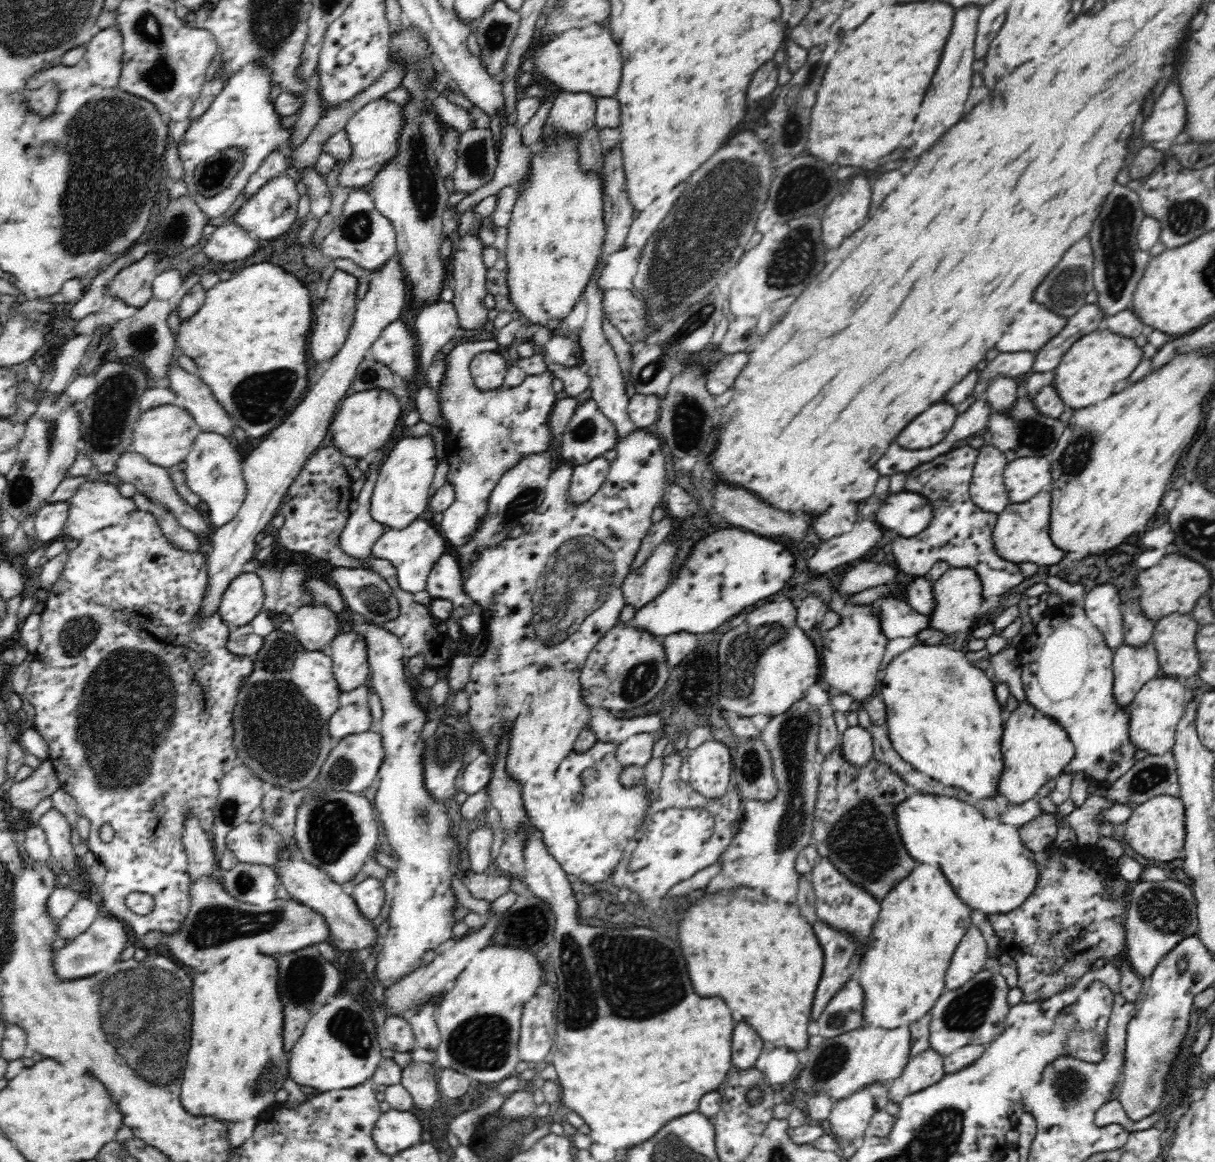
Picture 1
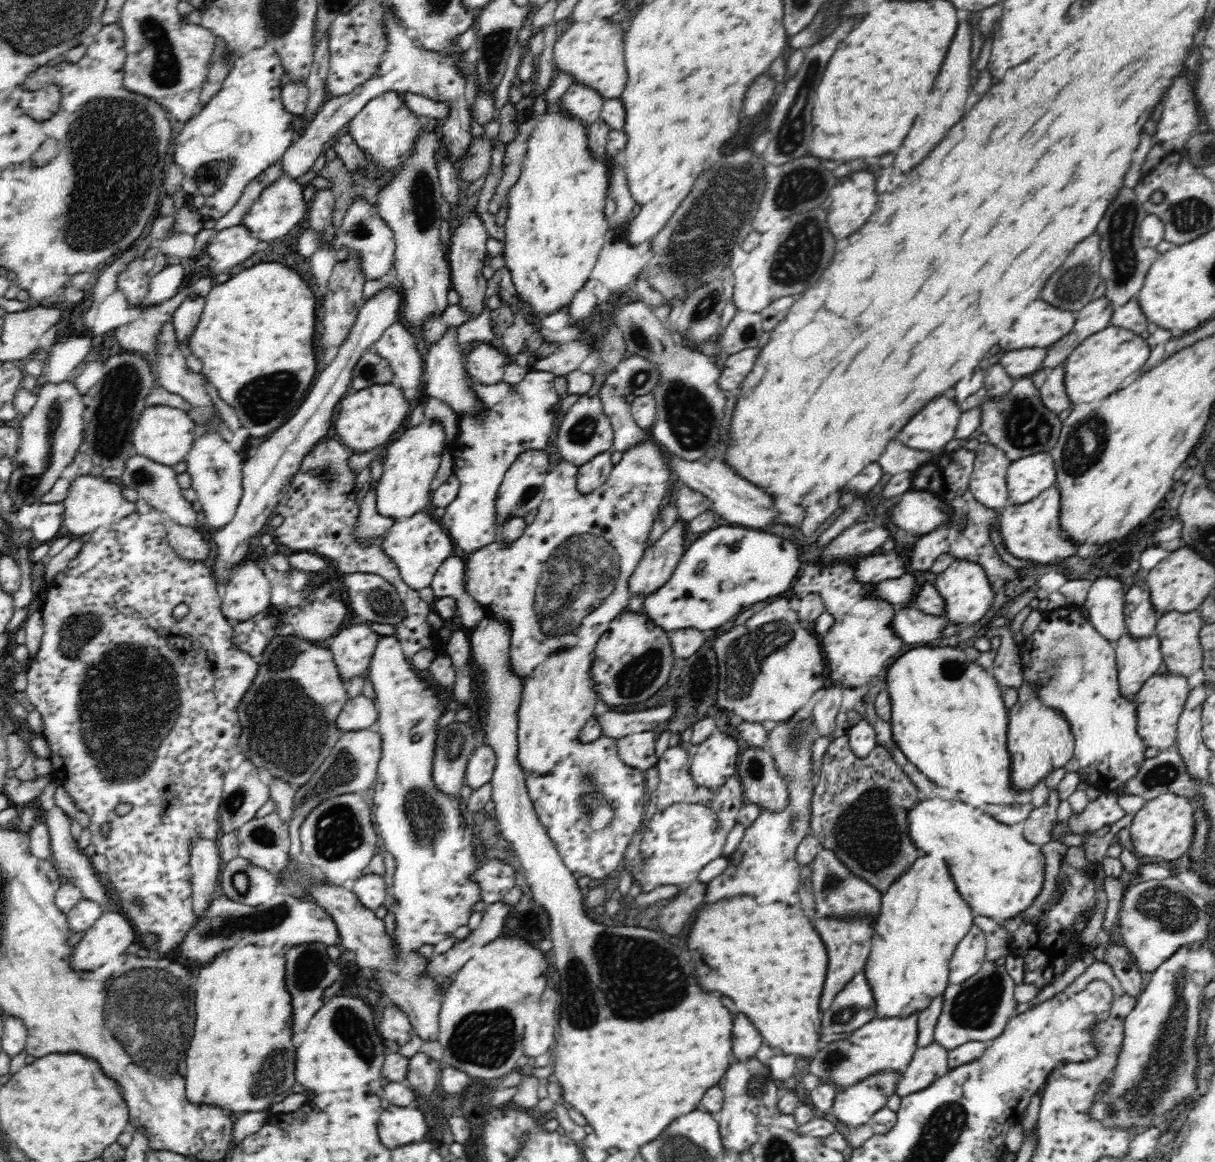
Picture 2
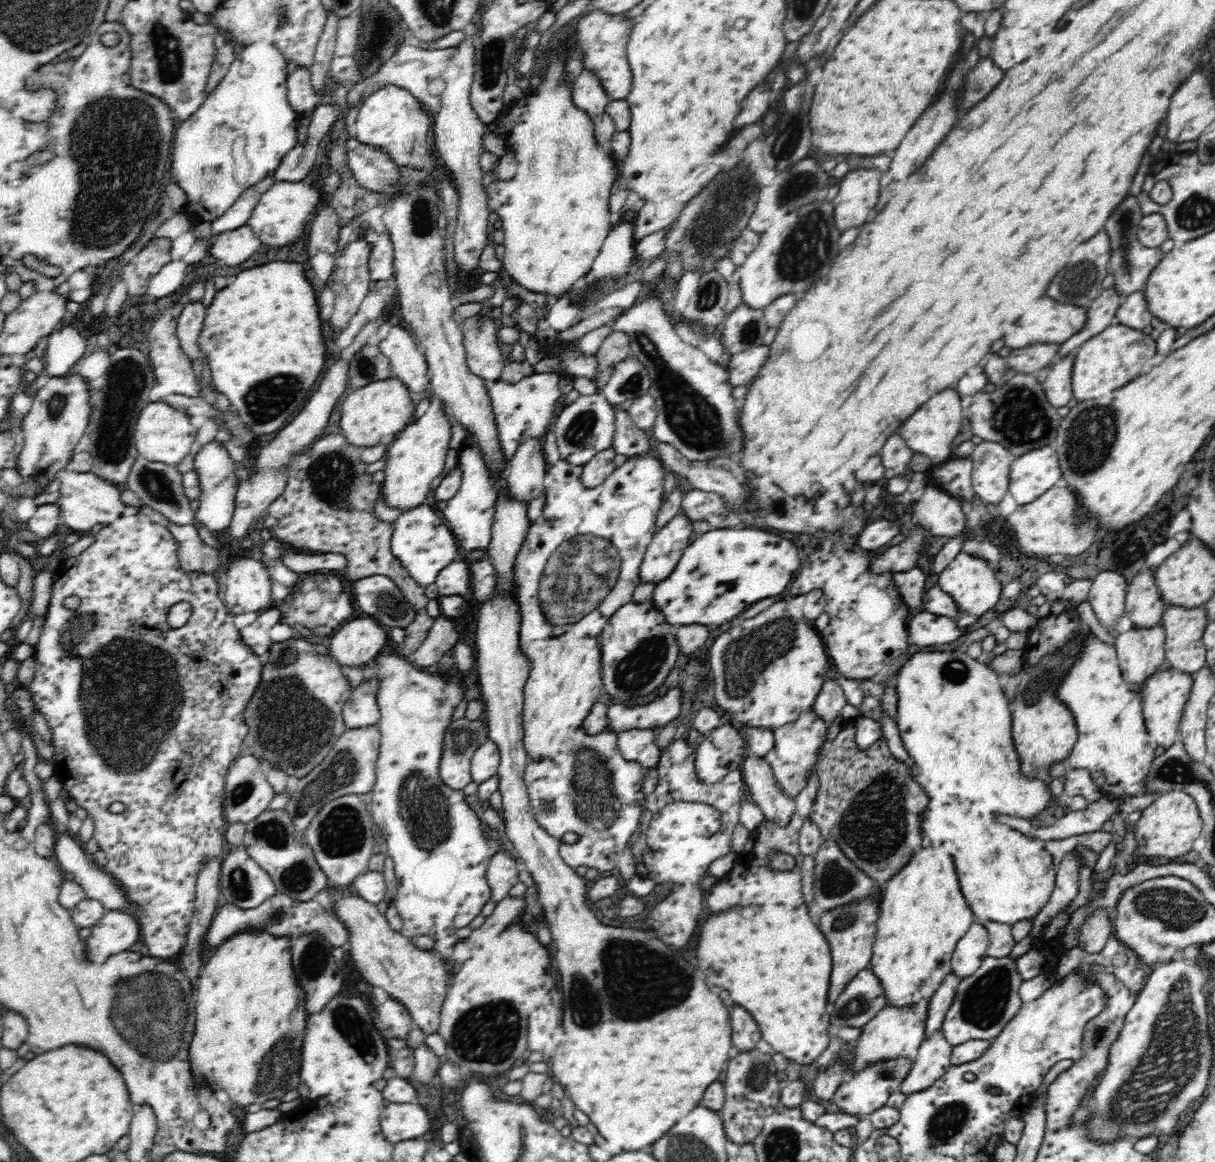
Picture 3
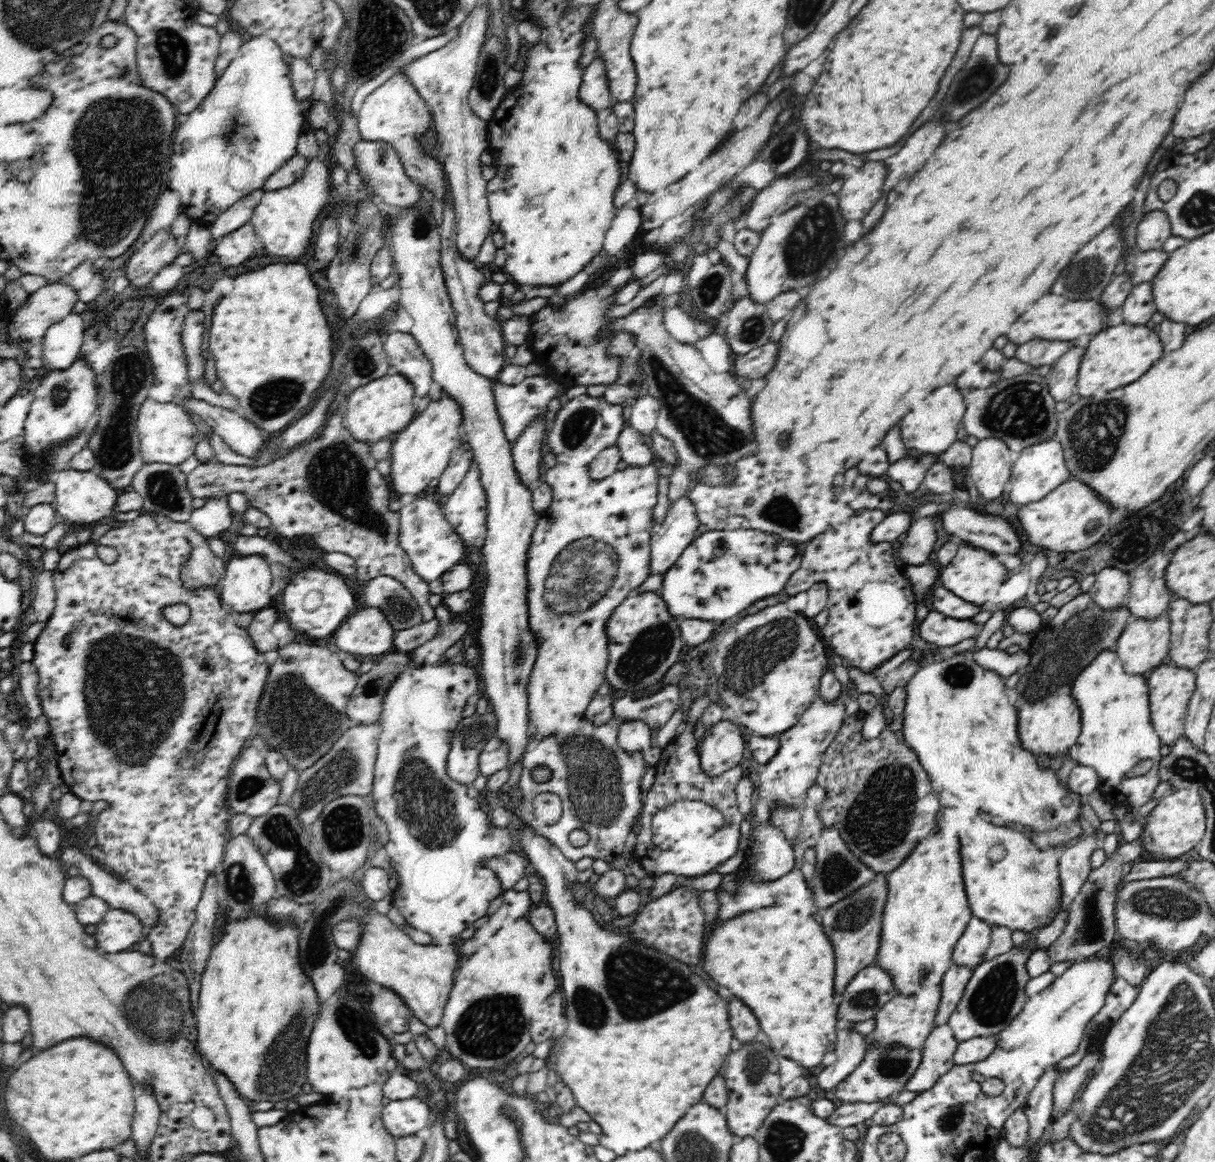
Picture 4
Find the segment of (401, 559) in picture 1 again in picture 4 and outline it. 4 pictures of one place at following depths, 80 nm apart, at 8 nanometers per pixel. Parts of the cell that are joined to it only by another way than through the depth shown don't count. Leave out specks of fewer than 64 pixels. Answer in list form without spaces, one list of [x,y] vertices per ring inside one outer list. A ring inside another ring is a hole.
[[[416,497],[404,502],[399,513],[400,528],[398,528],[398,545],[406,553],[412,569],[418,577],[430,584],[442,577],[452,566],[463,562],[472,548],[466,547],[460,535],[446,520],[445,514],[439,503],[428,498]]]

